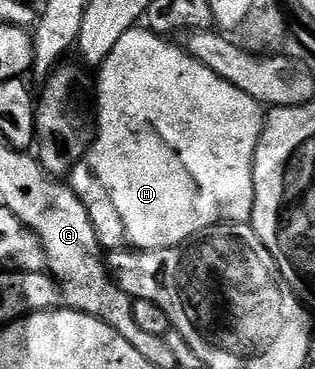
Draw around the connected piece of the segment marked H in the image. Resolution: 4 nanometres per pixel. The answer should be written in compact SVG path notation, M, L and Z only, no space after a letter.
M136 27L125 31L117 42L117 47L109 51L103 65L98 66L99 73L99 113L97 112L97 128L91 149L80 162L76 163L69 174L71 190L85 203L89 211L89 219L93 219L93 227L99 236L99 243L107 251L118 251L124 247L132 249L168 249L174 245L182 245L191 237L213 225L220 223L250 222L253 203L255 202L255 184L253 183L253 167L257 143L263 134L265 120L264 106L255 101L245 91L233 87L225 79L213 75L209 67L205 67L197 59L193 59L182 48L170 45L170 40L160 34L151 32L146 27Z

